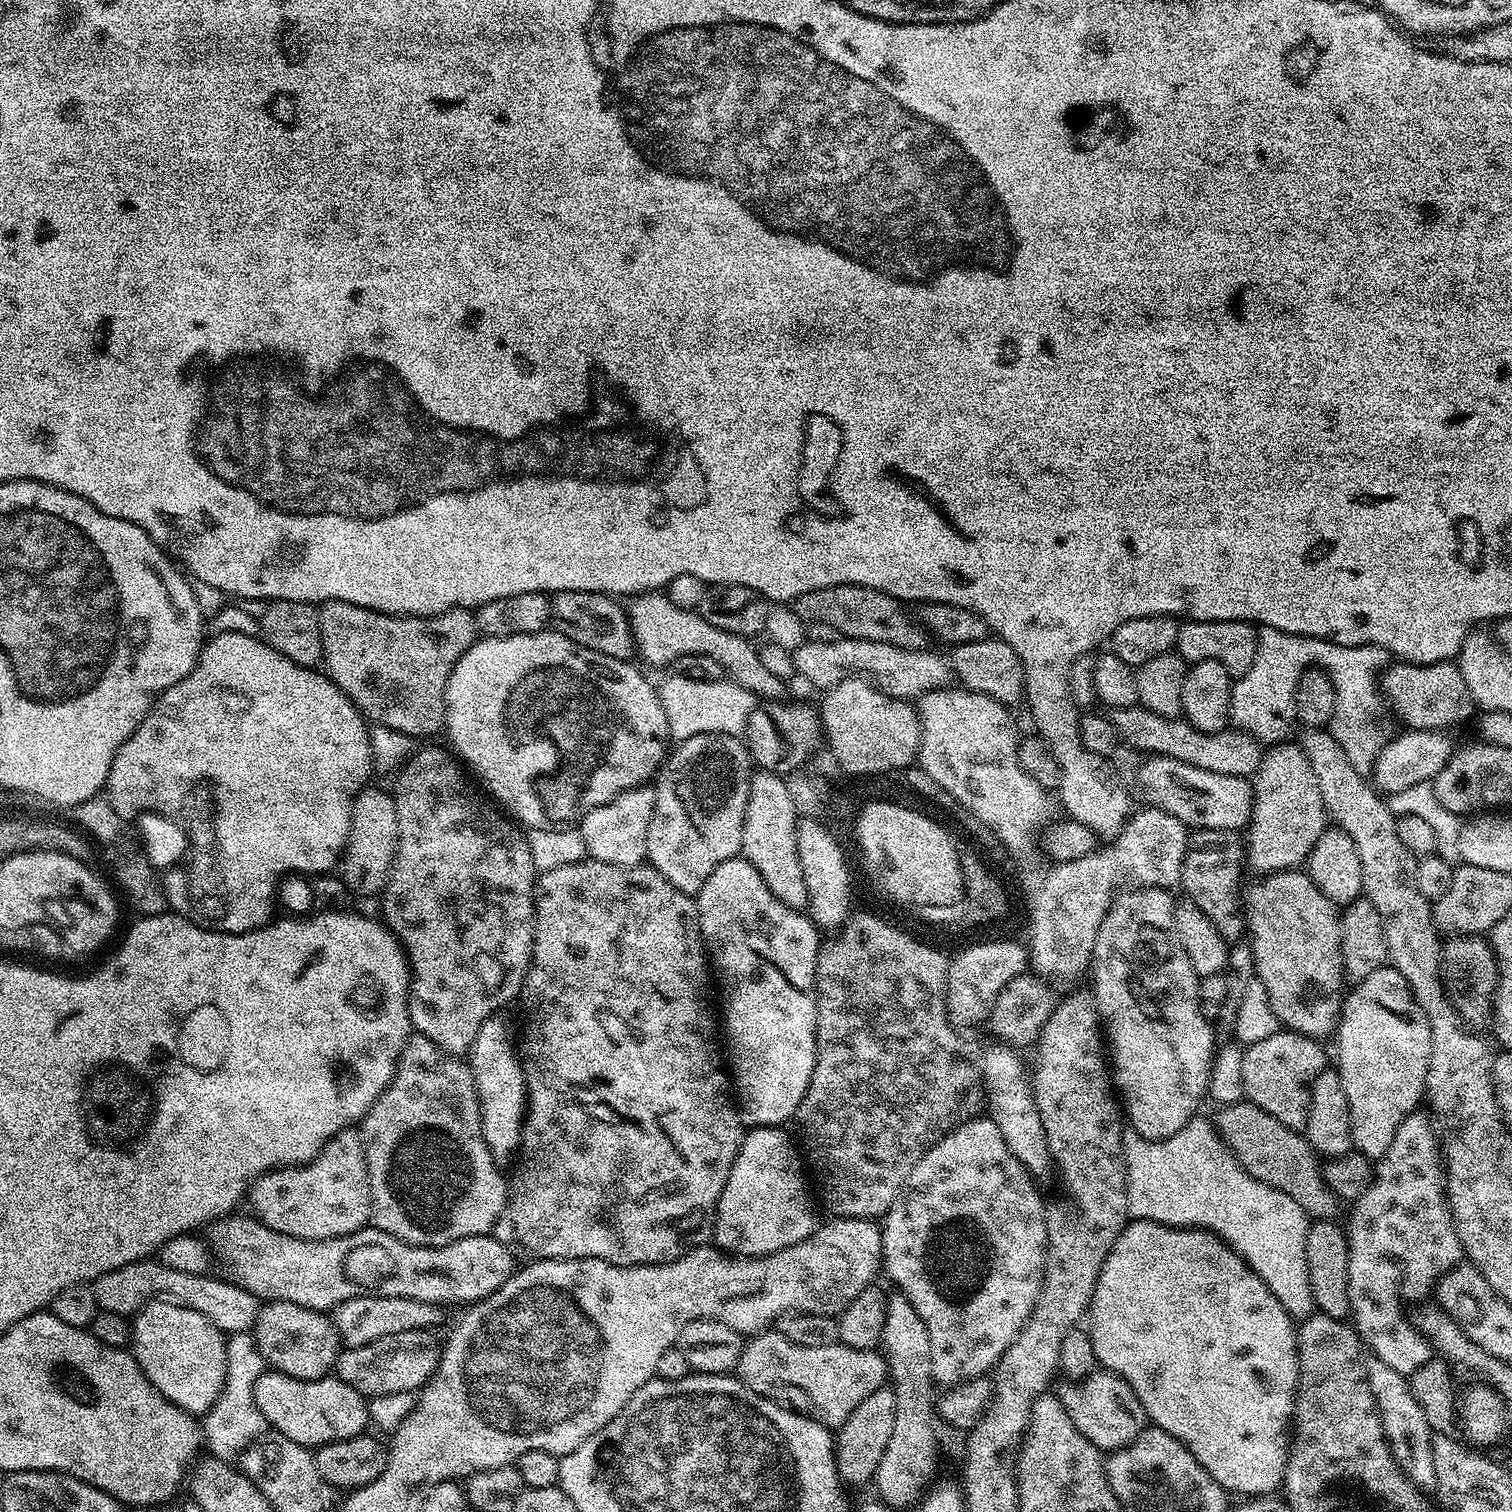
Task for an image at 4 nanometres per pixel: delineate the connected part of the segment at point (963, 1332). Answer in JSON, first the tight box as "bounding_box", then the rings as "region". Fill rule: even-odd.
{"bounding_box":[882,1114,1049,1386],"region":[[[981,1114],[977,1120],[968,1120],[960,1124],[949,1136],[936,1141],[925,1151],[924,1157],[916,1163],[908,1176],[908,1183],[900,1193],[899,1200],[892,1203],[892,1209],[882,1218],[882,1246],[884,1259],[882,1268],[885,1273],[900,1276],[904,1284],[920,1284],[920,1296],[932,1300],[930,1331],[932,1333],[932,1378],[937,1385],[951,1386],[964,1380],[973,1380],[979,1376],[988,1376],[1002,1358],[1002,1354],[1014,1342],[1022,1326],[1030,1318],[1038,1302],[1038,1294],[1044,1281],[1044,1263],[1048,1257],[1049,1217],[1044,1217],[1044,1204],[1040,1201],[1040,1192],[1036,1189],[1037,1181],[1028,1175],[1028,1171],[1010,1154],[1010,1146],[1002,1139],[1002,1130],[987,1115]]]}

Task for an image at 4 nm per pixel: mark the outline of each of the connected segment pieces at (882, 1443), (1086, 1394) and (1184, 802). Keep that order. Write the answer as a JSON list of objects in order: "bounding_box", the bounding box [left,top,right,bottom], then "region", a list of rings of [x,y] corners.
[{"bounding_box":[834,1387,896,1485],"region":[[[891,1387],[879,1388],[877,1392],[870,1393],[861,1404],[856,1407],[854,1414],[846,1418],[834,1436],[836,1445],[836,1473],[840,1475],[845,1485],[864,1484],[875,1477],[878,1462],[882,1462],[882,1454],[886,1454],[886,1446],[890,1443],[890,1433],[894,1431],[894,1412],[896,1410],[896,1394]]]},{"bounding_box":[1058,1370,1146,1454],"region":[[[1097,1370],[1085,1380],[1068,1380],[1058,1389],[1058,1395],[1066,1414],[1070,1414],[1070,1422],[1078,1426],[1078,1434],[1101,1453],[1111,1454],[1125,1448],[1143,1434],[1146,1427],[1144,1407],[1138,1402],[1138,1394],[1134,1394],[1128,1383],[1115,1372]]]},{"bounding_box":[1140,756,1252,829],"region":[[[1152,756],[1140,768],[1140,792],[1145,805],[1174,814],[1189,829],[1243,829],[1252,819],[1252,784],[1243,776],[1214,774],[1169,756]]]}]

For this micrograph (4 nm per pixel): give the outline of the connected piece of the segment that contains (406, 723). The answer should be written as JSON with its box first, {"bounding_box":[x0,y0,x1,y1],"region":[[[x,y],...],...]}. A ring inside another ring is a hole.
{"bounding_box":[319,600,478,738],"region":[[[326,600],[319,605],[319,610],[323,667],[359,712],[373,725],[381,724],[413,738],[432,736],[445,727],[446,686],[450,674],[458,658],[478,639],[476,617],[469,609],[452,608],[437,616],[392,616],[389,612],[375,612],[350,602]]]}

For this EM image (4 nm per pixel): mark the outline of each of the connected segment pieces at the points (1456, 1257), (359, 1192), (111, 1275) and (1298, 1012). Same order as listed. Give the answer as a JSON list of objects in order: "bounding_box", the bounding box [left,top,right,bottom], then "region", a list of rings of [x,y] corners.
[{"bounding_box":[1346,1110,1462,1377],"region":[[[1417,1110],[1402,1122],[1402,1126],[1398,1126],[1398,1131],[1394,1133],[1394,1142],[1390,1142],[1390,1150],[1386,1150],[1386,1154],[1381,1156],[1374,1168],[1372,1184],[1363,1192],[1358,1199],[1351,1205],[1352,1213],[1348,1216],[1348,1224],[1346,1223],[1346,1231],[1348,1234],[1348,1289],[1350,1290],[1350,1320],[1356,1329],[1356,1333],[1360,1335],[1360,1339],[1364,1341],[1364,1347],[1375,1359],[1386,1362],[1386,1366],[1390,1366],[1393,1370],[1398,1370],[1398,1374],[1411,1377],[1427,1360],[1433,1359],[1434,1349],[1419,1332],[1416,1331],[1413,1321],[1404,1313],[1404,1304],[1408,1304],[1411,1300],[1420,1300],[1416,1302],[1424,1302],[1427,1296],[1431,1297],[1436,1291],[1436,1284],[1442,1277],[1455,1268],[1462,1260],[1462,1249],[1460,1247],[1460,1239],[1456,1233],[1456,1227],[1452,1221],[1452,1211],[1448,1209],[1448,1193],[1444,1191],[1444,1158],[1440,1154],[1440,1140],[1436,1137],[1436,1129],[1430,1119],[1429,1113],[1424,1110]]]},{"bounding_box":[251,1132,372,1240],"region":[[[340,1132],[309,1164],[293,1164],[262,1173],[252,1183],[251,1200],[251,1211],[260,1223],[287,1236],[325,1240],[357,1232],[372,1218],[370,1178],[361,1133]]]},{"bounding_box":[90,1258,262,1333],"region":[[[149,1258],[118,1266],[118,1270],[110,1270],[91,1281],[90,1287],[94,1290],[94,1298],[102,1312],[132,1318],[150,1301],[163,1298],[174,1304],[186,1306],[190,1310],[198,1310],[202,1318],[210,1318],[210,1322],[219,1332],[251,1333],[255,1329],[256,1319],[262,1307],[261,1301],[257,1300],[254,1294],[231,1284],[229,1280],[213,1276],[181,1274],[179,1270],[170,1270],[170,1266],[160,1263],[159,1259]]]},{"bounding_box":[1242,870,1346,1038],"region":[[[1304,870],[1273,872],[1261,880],[1264,880],[1261,884],[1252,884],[1249,888],[1247,885],[1242,896],[1246,932],[1256,963],[1256,979],[1262,982],[1266,994],[1270,994],[1270,1006],[1285,1029],[1313,1038],[1331,1037],[1340,1022],[1340,987],[1346,984],[1337,905],[1332,904],[1318,886],[1314,886]]]}]

